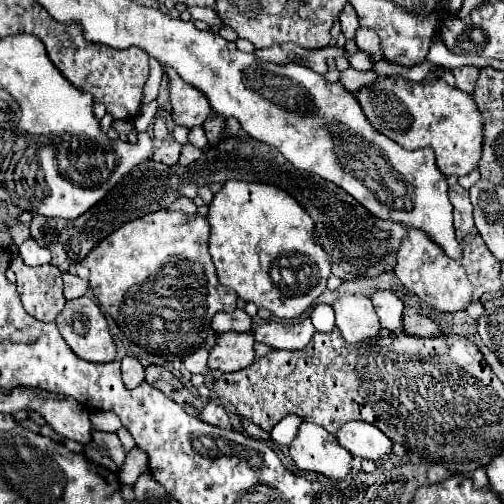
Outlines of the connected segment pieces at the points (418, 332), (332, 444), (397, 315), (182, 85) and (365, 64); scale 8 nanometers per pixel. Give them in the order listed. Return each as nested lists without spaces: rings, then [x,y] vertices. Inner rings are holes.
[[[406,307],[404,309],[404,333],[414,335],[414,337],[438,337],[442,333],[442,329],[438,327],[438,323],[418,315],[414,309]]]
[[[302,423],[288,449],[292,461],[302,471],[314,471],[336,482],[343,481],[352,471],[352,463],[350,469],[342,465],[342,455],[350,453],[338,445],[332,433],[314,423]]]
[[[376,291],[370,299],[376,307],[380,327],[388,333],[400,333],[402,331],[402,309],[404,309],[404,305],[394,295],[394,291]]]
[[[161,66],[164,73],[170,77],[170,103],[174,109],[174,123],[184,127],[204,125],[204,121],[212,113],[210,103],[206,103],[206,95],[182,81],[172,67]]]
[[[364,51],[362,53],[356,53],[354,57],[348,57],[348,61],[358,71],[370,71],[372,69],[372,61],[370,61],[368,53],[364,53]]]

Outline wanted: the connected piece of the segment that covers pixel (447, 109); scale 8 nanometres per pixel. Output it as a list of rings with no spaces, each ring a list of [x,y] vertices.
[[[388,77],[378,85],[362,89],[358,93],[358,101],[368,121],[404,149],[432,147],[436,153],[436,167],[446,177],[462,177],[478,167],[484,135],[482,113],[478,111],[472,95],[446,85],[442,79],[430,85],[420,85],[402,77]]]

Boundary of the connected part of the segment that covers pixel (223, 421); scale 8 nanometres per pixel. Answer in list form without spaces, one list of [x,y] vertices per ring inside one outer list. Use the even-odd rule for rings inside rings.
[[[208,403],[204,407],[204,411],[200,413],[200,419],[204,423],[208,423],[208,425],[214,425],[214,427],[222,427],[222,429],[228,427],[228,415],[226,415],[226,411],[220,405],[216,405],[216,403]]]

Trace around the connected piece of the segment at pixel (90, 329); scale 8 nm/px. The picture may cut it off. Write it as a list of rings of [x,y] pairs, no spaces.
[[[90,297],[66,301],[64,309],[56,317],[56,325],[60,329],[60,335],[68,343],[68,347],[80,359],[92,361],[92,363],[108,363],[108,361],[116,359],[116,345],[114,345],[112,335],[108,331],[108,321],[106,321],[102,309]]]

